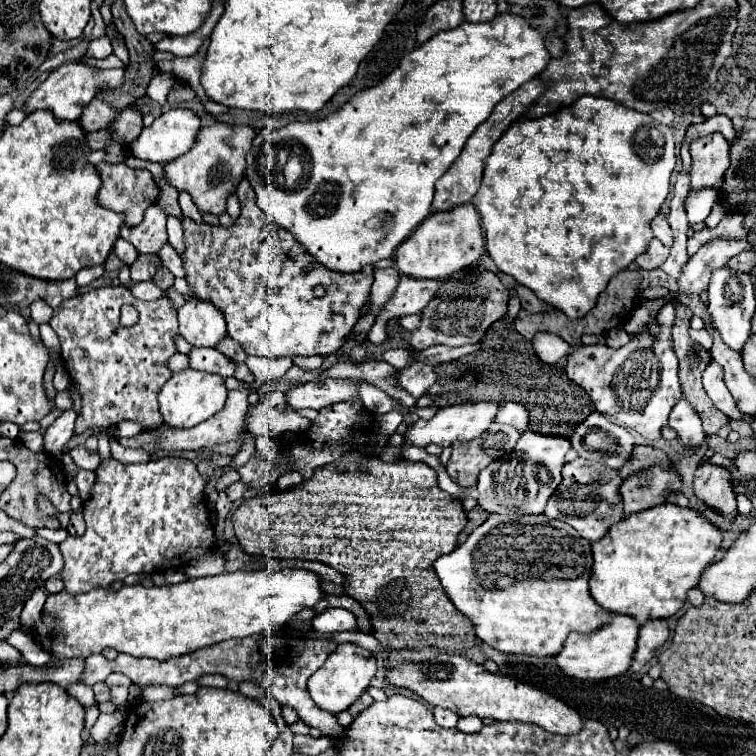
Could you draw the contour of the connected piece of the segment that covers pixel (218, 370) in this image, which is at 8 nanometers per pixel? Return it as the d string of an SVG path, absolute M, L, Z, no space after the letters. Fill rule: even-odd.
M193 348L187 354L187 358L189 358L189 368L211 372L211 374L221 374L221 376L233 376L233 370L237 366L215 348Z

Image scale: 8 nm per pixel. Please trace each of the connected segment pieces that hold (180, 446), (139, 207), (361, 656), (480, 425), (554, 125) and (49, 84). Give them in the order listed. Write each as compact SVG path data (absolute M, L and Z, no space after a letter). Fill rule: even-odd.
M229 390L223 410L217 412L213 418L201 422L201 426L195 426L193 430L173 430L167 426L159 426L153 430L143 430L133 438L119 438L119 444L125 448L141 448L147 450L149 454L155 454L155 452L173 452L173 450L199 450L199 448L211 448L215 444L239 440L243 444L250 444L250 454L246 458L251 458L253 451L255 452L255 436L243 430L243 420L249 410L249 402L247 402L249 392L253 390Z
M99 162L97 166L97 174L101 176L101 188L97 192L97 204L115 212L123 212L125 214L125 224L127 226L137 226L145 214L145 210L155 204L157 196L159 196L159 188L153 182L151 174L147 170L133 170L125 164L107 164L107 162Z
M339 644L337 650L327 658L327 662L317 672L311 674L311 678L307 680L307 690L321 710L339 714L347 710L369 688L375 670L377 670L375 656L371 652L363 650L357 644Z
M465 402L465 404L455 404L449 408L441 408L431 420L417 420L411 426L407 426L403 440L407 446L419 446L425 448L427 444L437 444L437 446L451 446L455 440L473 440L481 436L487 426L493 422L493 414L497 414L497 404L495 402Z
M595 96L582 98L581 108L573 108L569 110L561 110L557 114L547 114L543 118L537 120L519 120L515 124L511 124L511 128L503 134L503 138L493 146L491 156L485 162L485 174L483 174L483 182L481 182L481 190L473 196L473 206L477 208L483 228L485 228L485 250L491 256L491 260L495 262L495 266L503 272L513 276L519 284L531 288L539 300L553 304L555 308L559 308L561 312L565 312L569 318L577 320L583 318L597 302L599 294L607 288L607 282L611 280L611 276L615 276L617 272L629 268L629 264L647 250L653 232L651 232L651 220L657 216L657 212L661 210L667 194L669 194L669 178L671 172L675 168L675 142L673 142L673 134L667 126L657 124L649 114L641 114L635 110L627 110L625 106L613 102L613 100L605 100ZM645 134L647 134L647 160L643 158L641 150L645 150Z
M71 62L55 68L47 80L27 98L23 110L25 114L33 114L35 110L51 110L53 118L57 122L63 120L75 120L83 106L89 104L99 88L117 88L125 84L125 68L115 68L115 70L99 70L99 68L89 68L83 62Z

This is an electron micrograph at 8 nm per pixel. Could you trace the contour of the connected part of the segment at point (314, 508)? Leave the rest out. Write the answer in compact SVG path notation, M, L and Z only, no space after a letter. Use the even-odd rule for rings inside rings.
M357 452L353 454L347 454L347 458L341 458L341 462L333 462L329 466L323 466L315 472L313 480L309 484L319 484L319 492L317 494L311 494L311 500L309 502L299 502L299 496L293 496L297 500L291 502L291 504L281 504L281 502L275 502L279 500L279 494L269 494L269 500L267 498L251 498L247 502L243 502L231 516L233 524L235 524L235 534L237 534L237 540L241 544L241 550L245 554L251 554L251 556L257 556L257 554L265 554L265 556L271 556L271 558L301 558L301 560L317 560L317 562L323 562L331 568L335 568L337 572L341 572L345 576L345 582L343 584L343 590L347 596L355 598L363 608L365 612L369 614L371 618L371 634L383 644L383 646L389 646L393 650L415 650L415 648L423 648L423 646L437 646L437 648L443 648L443 650L469 650L475 646L475 630L473 630L473 624L469 622L469 618L465 618L451 602L449 598L445 598L445 590L441 586L441 582L437 580L435 576L435 570L433 570L433 562L443 556L443 554L449 554L455 546L457 546L457 536L459 532L465 528L467 524L467 518L465 518L465 510L461 508L461 501L458 498L453 497L442 490L439 490L437 473L431 467L423 462L411 462L406 459L387 463L384 462L379 455L371 454L369 458L365 458L363 462L366 462L368 471L359 472L357 470L357 464L361 462L363 458L359 458Z

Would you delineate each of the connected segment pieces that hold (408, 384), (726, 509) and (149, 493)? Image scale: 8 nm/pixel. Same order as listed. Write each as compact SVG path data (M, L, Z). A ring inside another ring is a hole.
M413 362L409 368L401 370L399 372L399 384L415 398L421 398L423 392L437 382L435 378L435 372L427 366L427 364L421 364L421 362Z
M715 464L699 466L693 480L693 492L707 508L717 510L727 520L733 520L737 516L735 494L729 486L729 474L725 474L723 466Z
M169 456L147 464L121 464L119 460L109 458L99 464L95 476L91 496L83 502L87 532L81 538L67 538L61 544L61 554L65 558L65 568L61 570L65 590L79 594L97 586L109 588L115 580L123 580L129 574L149 574L161 570L161 566L181 568L191 560L205 556L213 548L215 528L209 520L209 508L203 492L205 480L189 460Z

